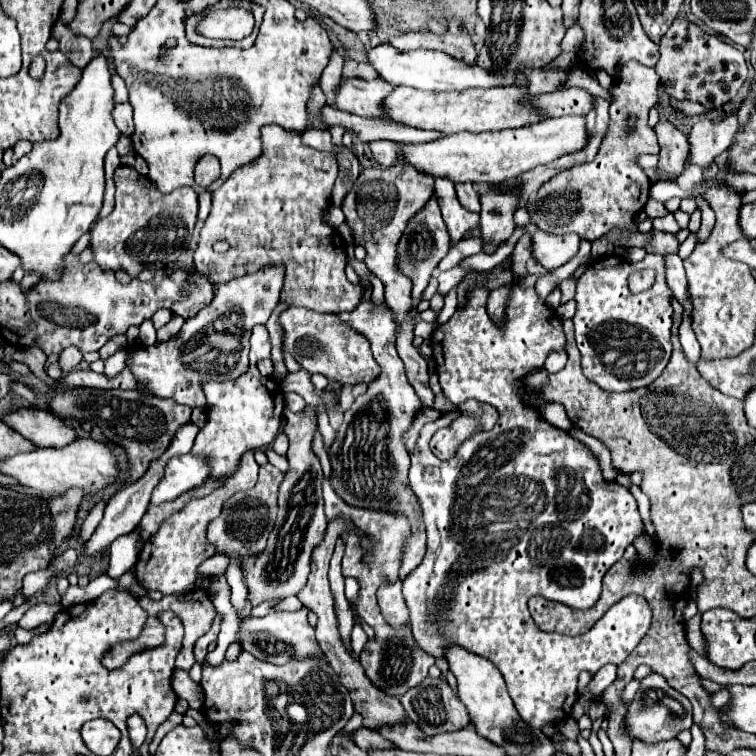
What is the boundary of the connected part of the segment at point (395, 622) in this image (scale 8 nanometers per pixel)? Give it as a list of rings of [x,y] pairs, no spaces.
[[[400,581],[396,583],[384,583],[378,589],[378,605],[382,609],[384,619],[392,625],[392,627],[404,627],[410,625],[410,615],[408,615],[408,607],[404,603],[402,597],[402,585]]]

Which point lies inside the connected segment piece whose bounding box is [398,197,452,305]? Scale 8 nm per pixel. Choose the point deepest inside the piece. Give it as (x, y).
(425, 243)

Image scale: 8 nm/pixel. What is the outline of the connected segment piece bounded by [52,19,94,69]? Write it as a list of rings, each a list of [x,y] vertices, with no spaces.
[[[58,19],[58,23],[54,25],[52,37],[60,43],[60,51],[62,51],[62,53],[70,59],[70,63],[76,65],[78,69],[84,69],[84,67],[88,65],[88,57],[94,57],[90,39],[72,33],[70,27],[68,27],[66,23],[62,23],[62,19]]]

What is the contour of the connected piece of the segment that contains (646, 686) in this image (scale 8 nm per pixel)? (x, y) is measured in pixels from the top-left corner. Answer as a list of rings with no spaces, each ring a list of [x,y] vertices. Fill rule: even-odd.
[[[650,673],[640,681],[640,689],[636,691],[634,701],[628,705],[628,711],[624,715],[624,729],[632,741],[644,741],[644,743],[660,743],[674,739],[680,731],[692,727],[692,705],[690,701],[676,693],[666,681],[662,681],[660,675]]]

